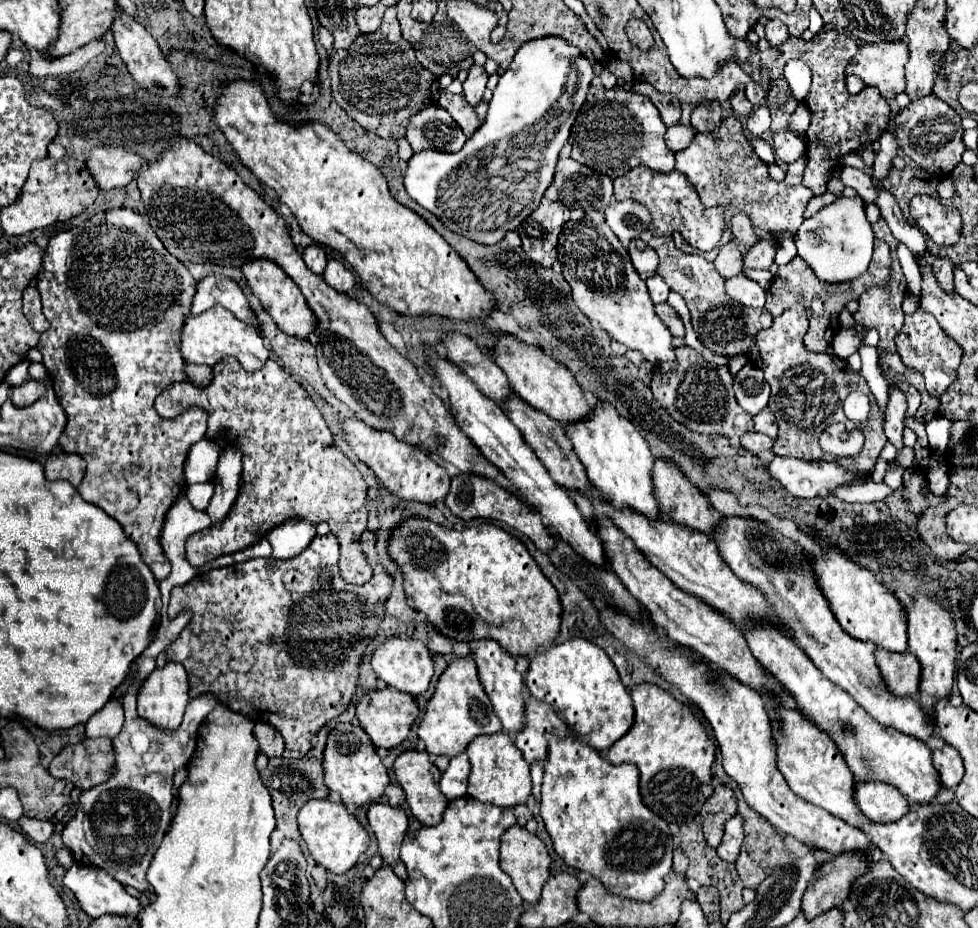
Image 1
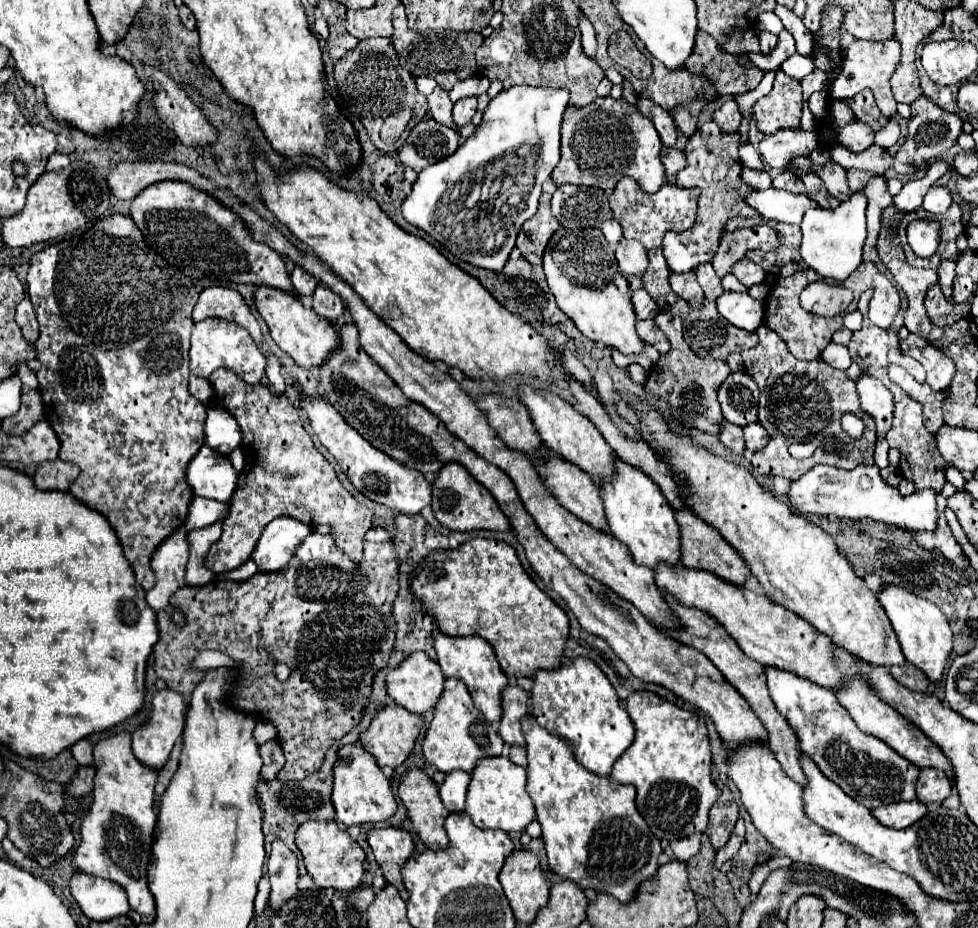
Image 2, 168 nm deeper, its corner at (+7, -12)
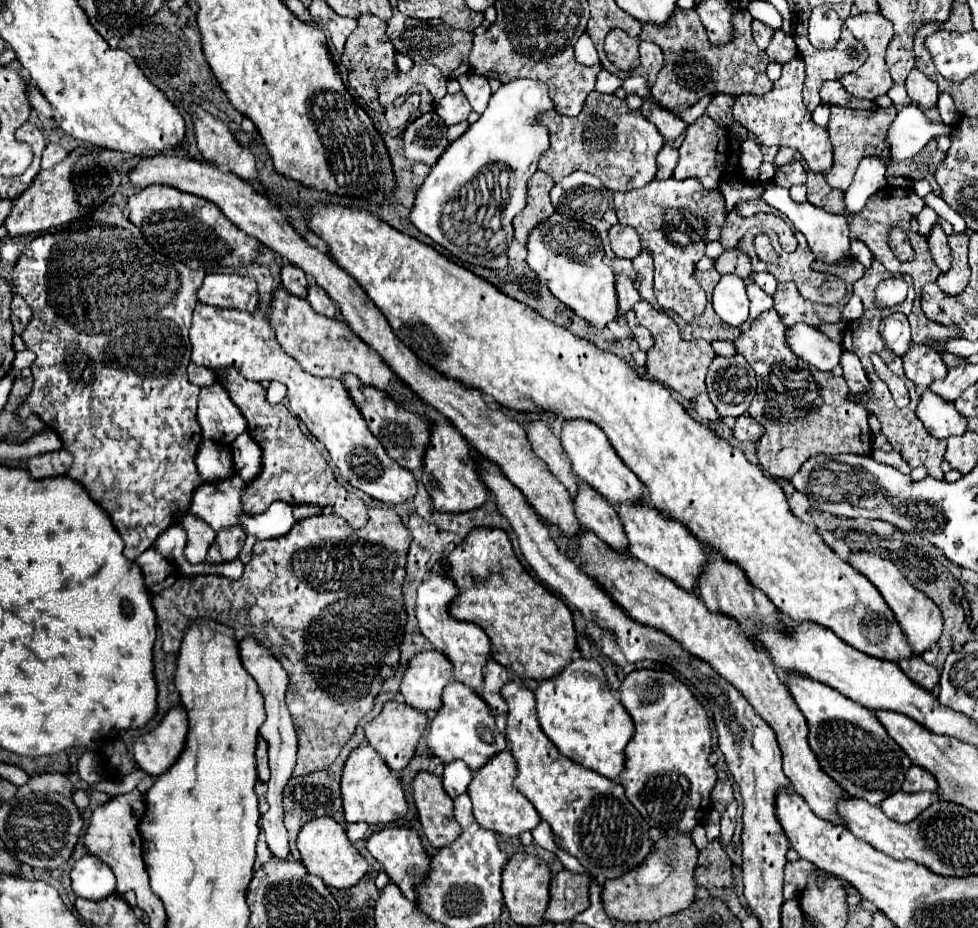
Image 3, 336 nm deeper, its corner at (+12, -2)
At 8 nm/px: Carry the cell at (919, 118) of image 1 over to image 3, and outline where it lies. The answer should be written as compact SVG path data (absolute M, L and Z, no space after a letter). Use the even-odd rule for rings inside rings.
M918 69L910 71L906 79L906 89L910 101L922 109L932 109L938 101L938 85Z

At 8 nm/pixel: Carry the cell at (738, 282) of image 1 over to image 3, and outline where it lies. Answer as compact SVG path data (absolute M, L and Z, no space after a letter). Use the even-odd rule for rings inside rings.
M724 275L718 281L714 289L714 311L732 327L740 327L748 319L746 285L738 275Z

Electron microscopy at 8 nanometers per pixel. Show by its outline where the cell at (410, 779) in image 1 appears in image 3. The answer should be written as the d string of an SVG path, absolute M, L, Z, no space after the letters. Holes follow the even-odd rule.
M418 773L414 779L414 799L422 823L422 831L434 847L444 847L460 837L460 825L452 811L454 803L442 787L442 777L434 773Z

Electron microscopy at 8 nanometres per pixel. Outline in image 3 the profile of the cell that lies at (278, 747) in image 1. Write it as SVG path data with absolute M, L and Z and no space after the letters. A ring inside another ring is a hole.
M260 737L258 739L258 747L256 747L256 771L258 771L258 779L262 783L266 783L270 779L270 769L268 769L268 753L266 753L266 743Z

